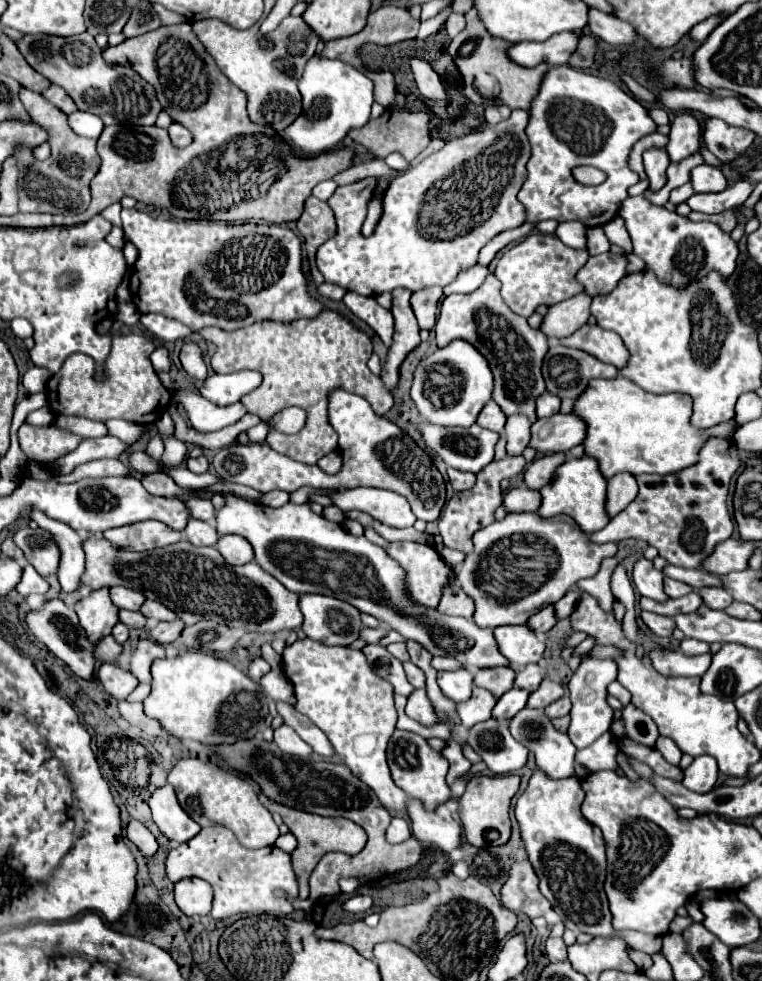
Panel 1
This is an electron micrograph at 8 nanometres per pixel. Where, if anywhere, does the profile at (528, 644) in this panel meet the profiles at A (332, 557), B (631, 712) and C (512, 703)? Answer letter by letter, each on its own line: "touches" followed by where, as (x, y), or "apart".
A: touches (499, 649)
B: apart
C: apart

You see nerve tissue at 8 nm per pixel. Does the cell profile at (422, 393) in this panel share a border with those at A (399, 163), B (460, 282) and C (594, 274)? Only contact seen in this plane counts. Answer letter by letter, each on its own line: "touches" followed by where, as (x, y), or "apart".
A: apart
B: apart
C: apart

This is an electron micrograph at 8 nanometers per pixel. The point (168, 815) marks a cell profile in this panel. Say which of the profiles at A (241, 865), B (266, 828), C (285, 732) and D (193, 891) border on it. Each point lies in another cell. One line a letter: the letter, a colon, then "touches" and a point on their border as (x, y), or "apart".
A: touches (190, 838)
B: touches (182, 807)
C: apart
D: apart

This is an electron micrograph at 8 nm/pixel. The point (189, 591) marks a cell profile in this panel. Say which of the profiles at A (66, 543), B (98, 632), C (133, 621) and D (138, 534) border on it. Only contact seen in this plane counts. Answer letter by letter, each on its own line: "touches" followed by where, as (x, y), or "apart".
A: touches (85, 561)
B: touches (101, 587)
C: apart
D: touches (140, 551)

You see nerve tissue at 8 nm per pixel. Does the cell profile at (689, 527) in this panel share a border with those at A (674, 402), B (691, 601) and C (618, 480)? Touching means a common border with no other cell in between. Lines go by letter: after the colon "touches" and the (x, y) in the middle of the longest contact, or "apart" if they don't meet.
A: touches (691, 465)
B: apart
C: touches (631, 501)

